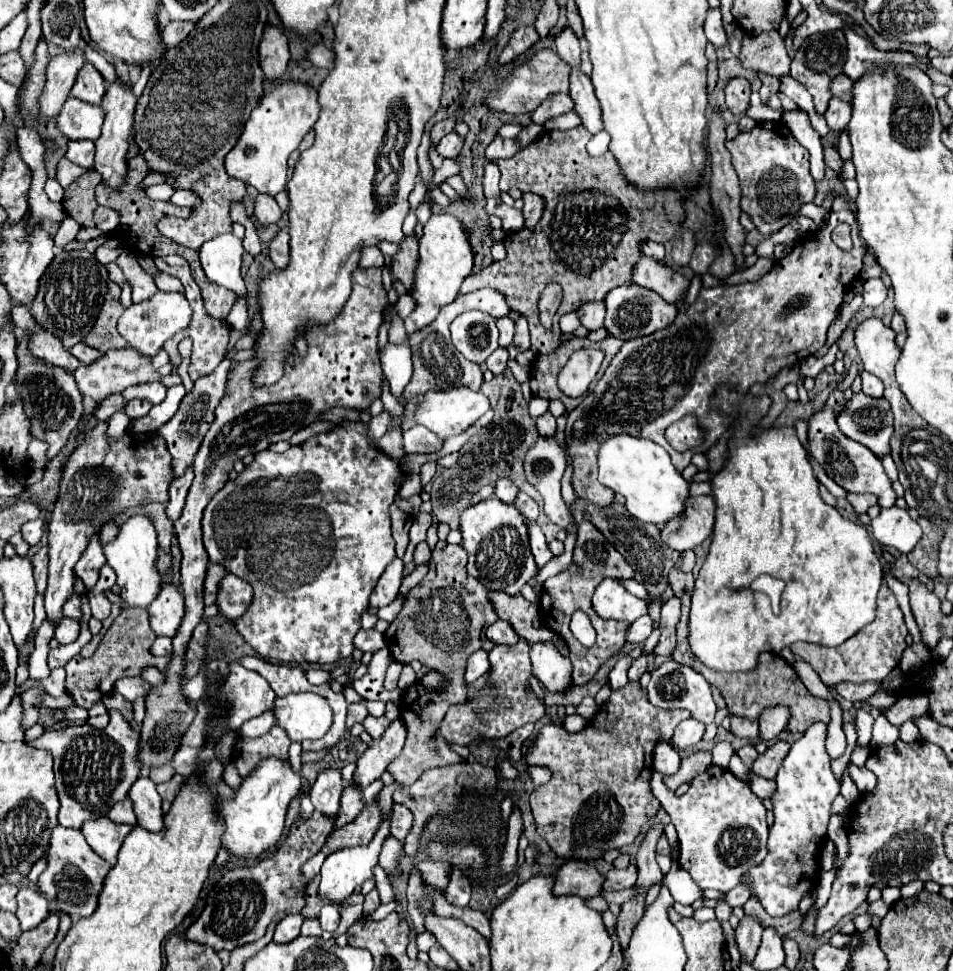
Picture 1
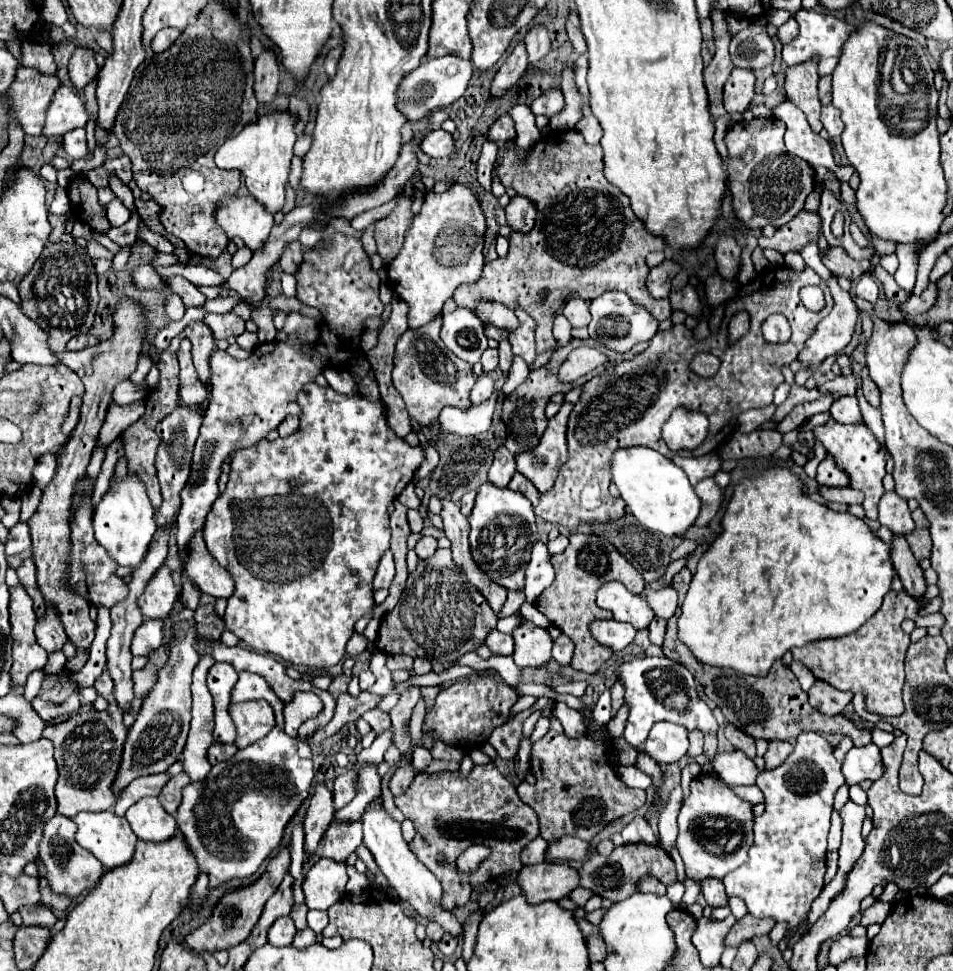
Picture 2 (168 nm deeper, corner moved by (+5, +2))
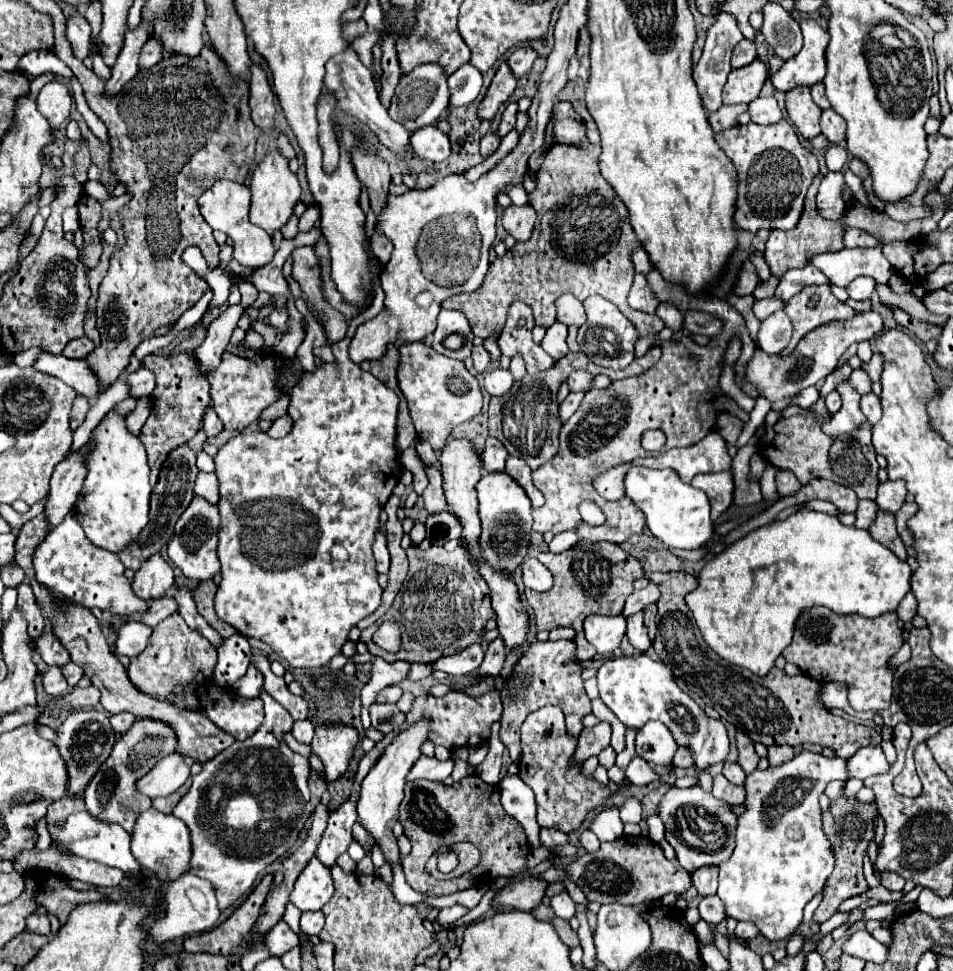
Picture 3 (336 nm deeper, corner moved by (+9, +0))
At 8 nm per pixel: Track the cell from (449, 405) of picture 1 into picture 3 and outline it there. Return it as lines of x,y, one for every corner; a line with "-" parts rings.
489,370
483,374
483,388
491,394
491,396
501,396
505,392
509,392
509,388
513,386
513,376
509,374
509,370

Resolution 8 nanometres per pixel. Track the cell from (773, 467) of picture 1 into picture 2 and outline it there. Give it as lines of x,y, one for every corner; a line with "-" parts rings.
773,468
757,478
745,478
737,488
735,494
727,506
727,512
723,516
723,532
721,536
709,546
709,550
703,554
699,560
697,572
691,580
689,592
683,600
681,606
681,616
679,616
679,638
689,646
689,650
697,656
697,660
711,664
711,666
727,666
733,668
741,674
751,674
751,676
765,676
773,662
783,658
783,654
795,646
803,646
811,640
819,638
835,638
835,636
847,636
855,632
865,620
869,620
881,606
883,596
891,590
895,570
891,562
891,548
885,544
873,530
859,518
851,516
849,512
833,512
823,504
817,504
809,500
801,492
801,482
795,474
791,474
787,468

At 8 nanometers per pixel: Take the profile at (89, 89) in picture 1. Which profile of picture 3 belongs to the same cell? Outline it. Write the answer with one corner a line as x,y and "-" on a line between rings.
81,14
67,20
67,40
71,42
75,58
85,60
91,54
91,28

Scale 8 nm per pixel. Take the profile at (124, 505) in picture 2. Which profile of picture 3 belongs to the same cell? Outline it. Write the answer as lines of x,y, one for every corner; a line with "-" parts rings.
113,410
93,430
95,450
87,456
87,478
75,502
75,518
89,540
113,554
123,552
149,524
149,466
141,440
127,432
125,420

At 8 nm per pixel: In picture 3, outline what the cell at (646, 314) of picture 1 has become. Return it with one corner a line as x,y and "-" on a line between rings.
589,296
585,302
585,312
587,312
587,322
579,328
579,336
577,342
581,346
581,350
597,364
603,368
613,368
613,370
621,370
627,368
633,358
635,358
635,342
639,340
639,330
633,326
633,322
629,322
619,308
601,298
601,296

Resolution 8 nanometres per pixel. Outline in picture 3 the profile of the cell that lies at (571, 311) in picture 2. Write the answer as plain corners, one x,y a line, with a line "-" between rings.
563,294
557,300
557,320
567,326
581,326
585,322
583,304
573,294

